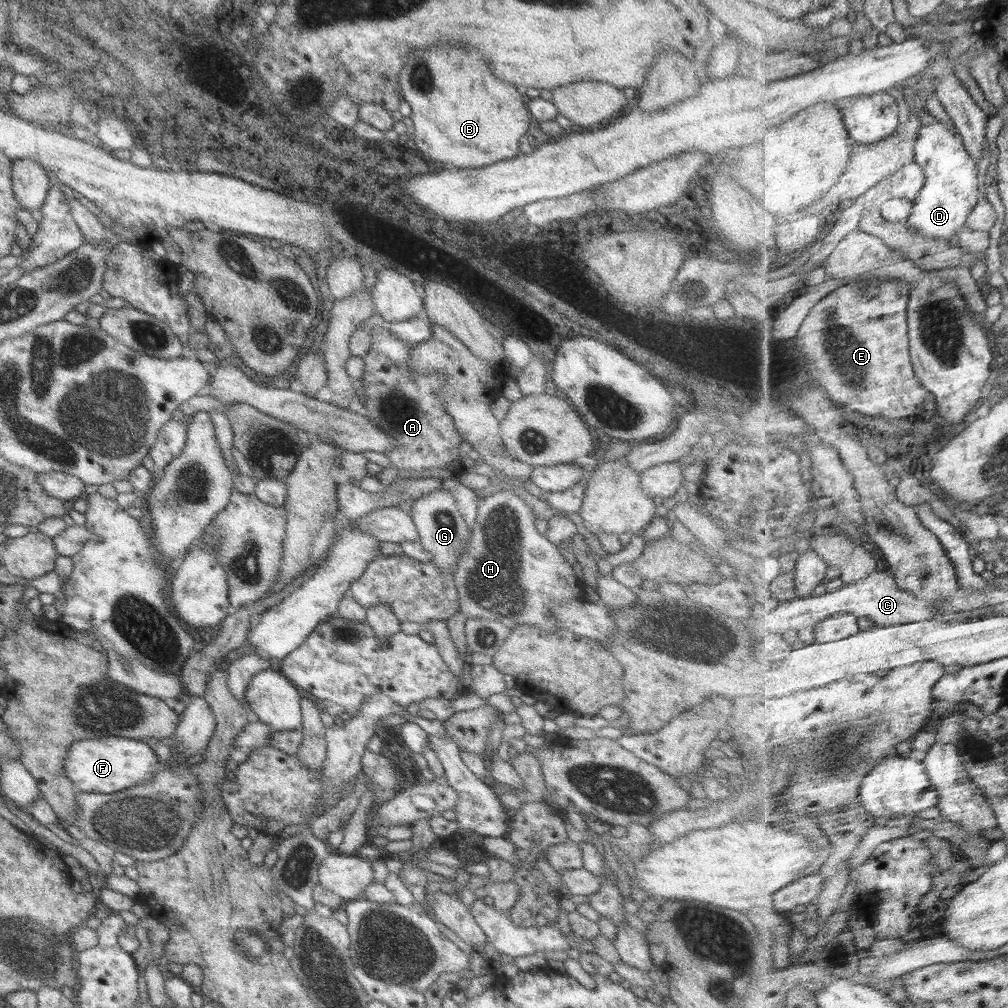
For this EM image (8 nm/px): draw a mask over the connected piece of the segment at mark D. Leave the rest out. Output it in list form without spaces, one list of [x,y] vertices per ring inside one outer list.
[[[939,120],[922,126],[914,151],[915,163],[923,169],[927,182],[917,195],[908,223],[923,237],[937,241],[953,241],[955,235],[967,225],[969,215],[982,195],[982,192],[979,192],[977,161],[969,156],[959,132],[951,132],[951,128]]]

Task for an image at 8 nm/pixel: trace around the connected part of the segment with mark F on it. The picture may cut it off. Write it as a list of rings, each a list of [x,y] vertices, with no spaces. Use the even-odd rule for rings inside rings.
[[[107,736],[78,740],[69,745],[64,760],[65,776],[80,792],[113,794],[138,784],[149,782],[158,770],[158,760],[152,747],[130,738]]]

